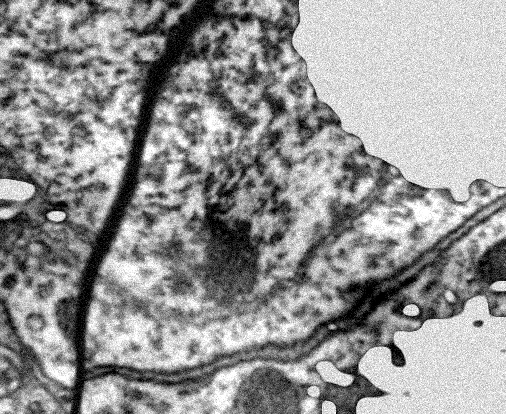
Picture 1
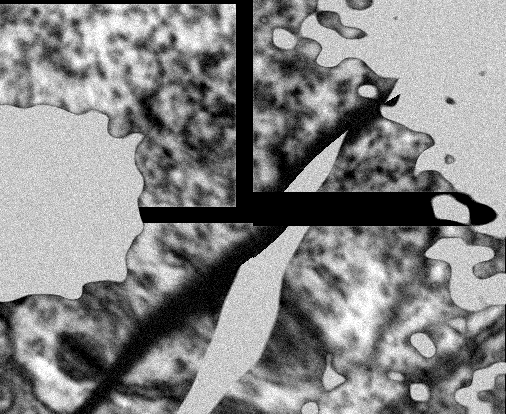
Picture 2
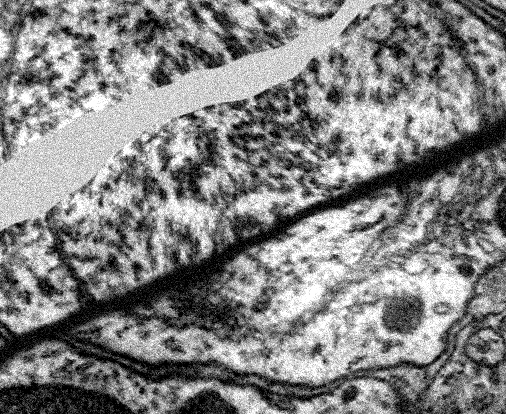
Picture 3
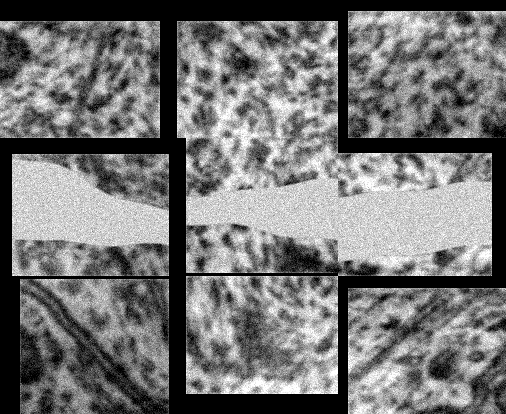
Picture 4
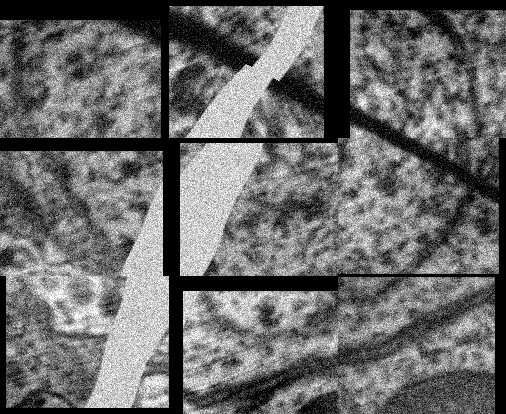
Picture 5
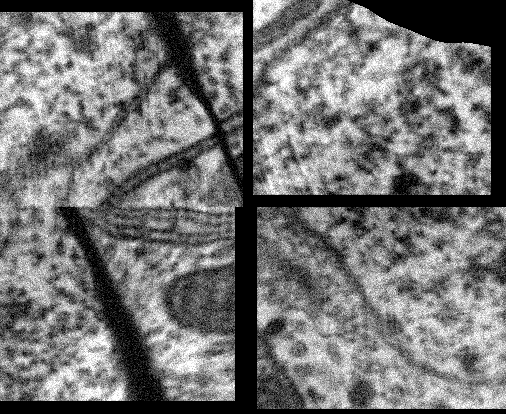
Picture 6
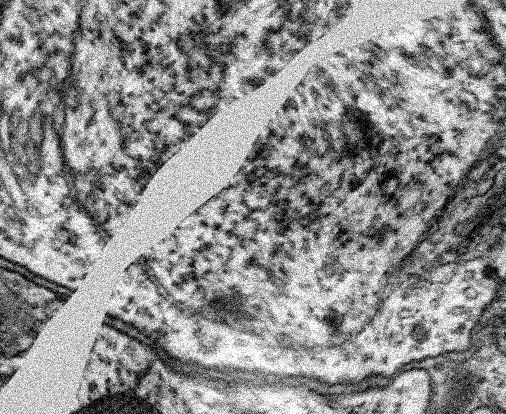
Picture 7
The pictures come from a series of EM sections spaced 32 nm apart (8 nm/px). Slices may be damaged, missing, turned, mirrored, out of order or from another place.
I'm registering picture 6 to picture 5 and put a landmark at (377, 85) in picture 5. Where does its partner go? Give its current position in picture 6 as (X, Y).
(66, 306)

